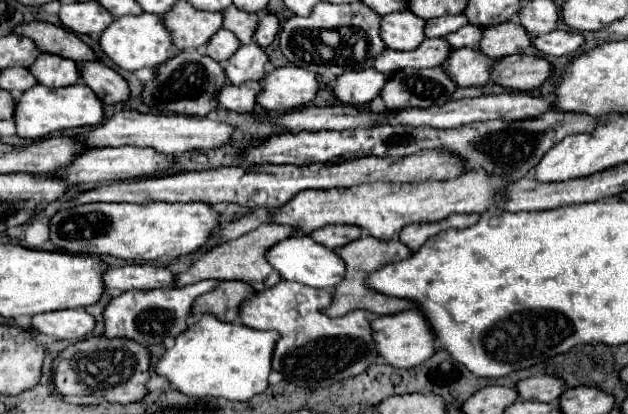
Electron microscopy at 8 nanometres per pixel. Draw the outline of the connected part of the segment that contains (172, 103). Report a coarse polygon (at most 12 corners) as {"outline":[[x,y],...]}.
{"outline":[[179,52],[145,84],[151,110],[203,118],[231,84],[219,62]]}

